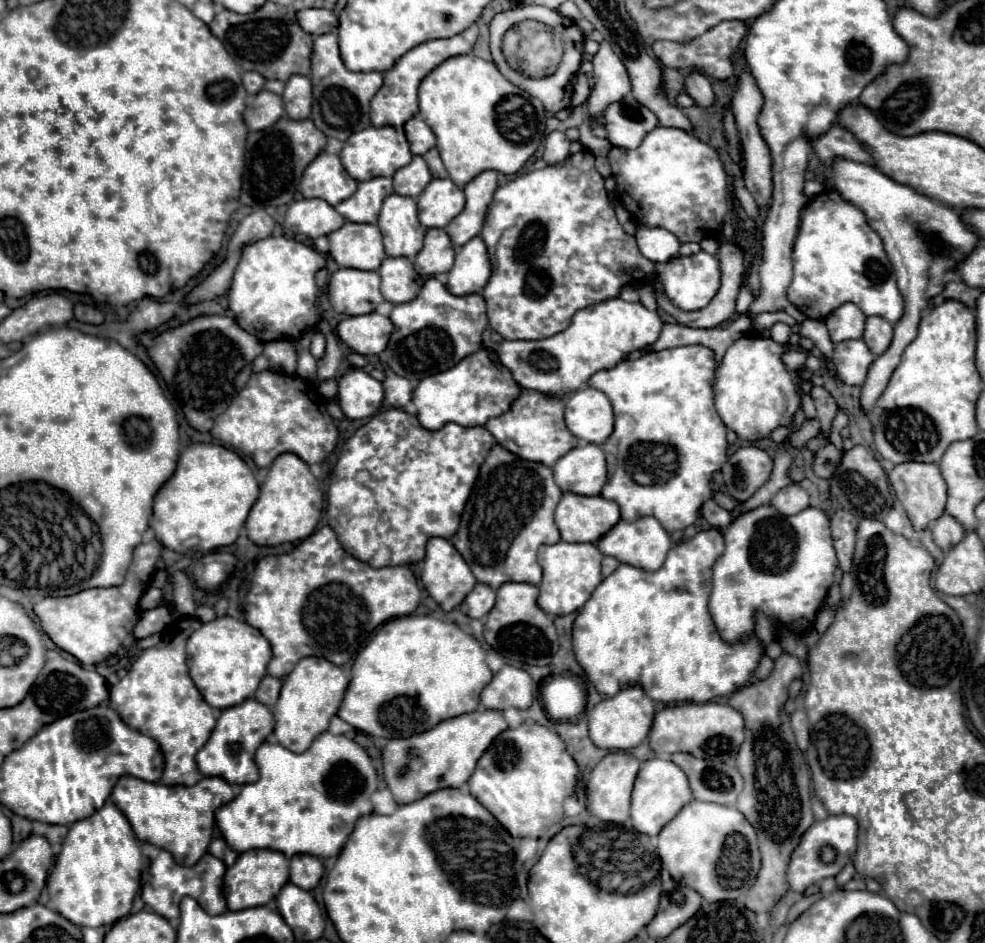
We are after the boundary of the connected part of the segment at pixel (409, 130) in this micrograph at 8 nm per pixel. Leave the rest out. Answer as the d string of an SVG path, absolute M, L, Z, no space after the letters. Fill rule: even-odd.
M413 117L413 119L409 119L405 123L405 135L407 135L407 141L411 145L411 153L413 155L425 155L429 149L435 147L433 145L433 141L435 141L433 131L419 117Z

